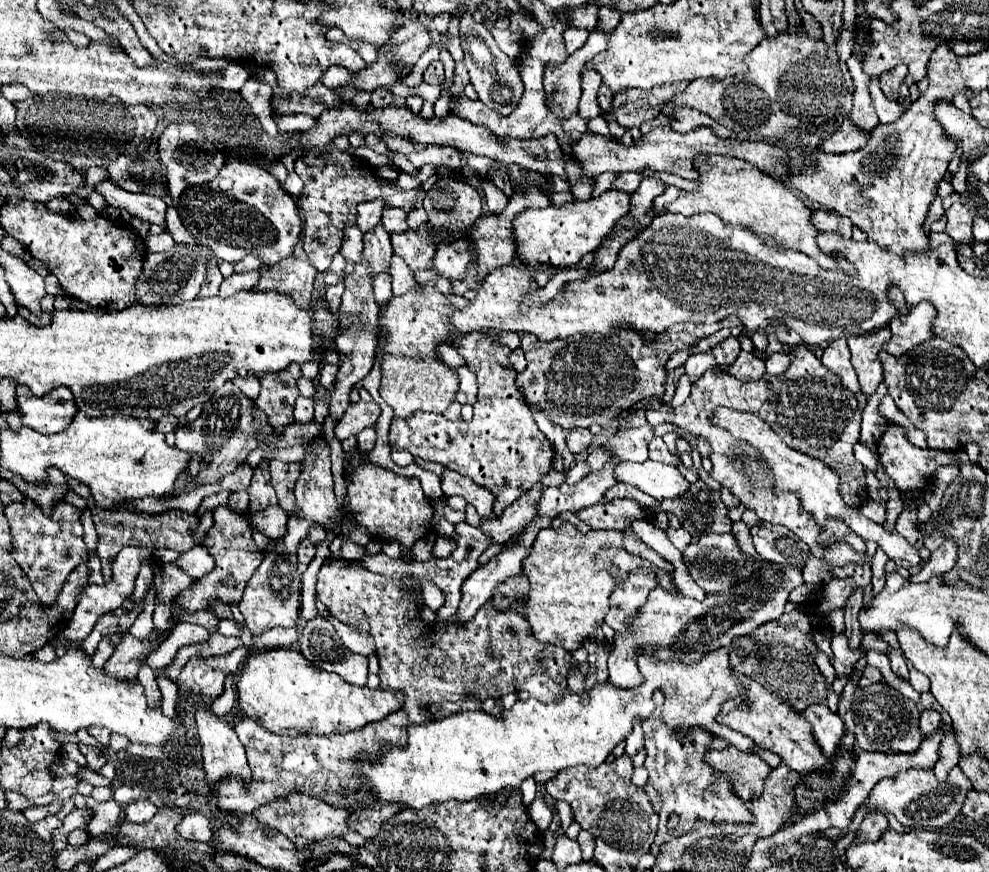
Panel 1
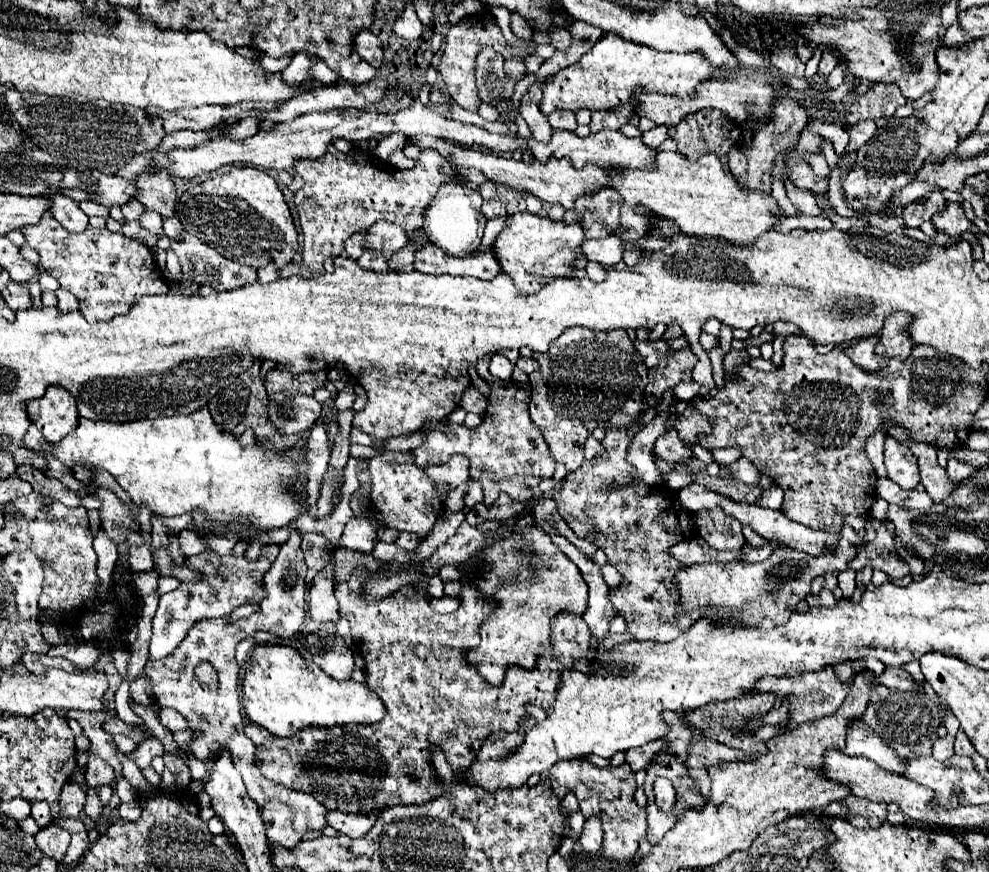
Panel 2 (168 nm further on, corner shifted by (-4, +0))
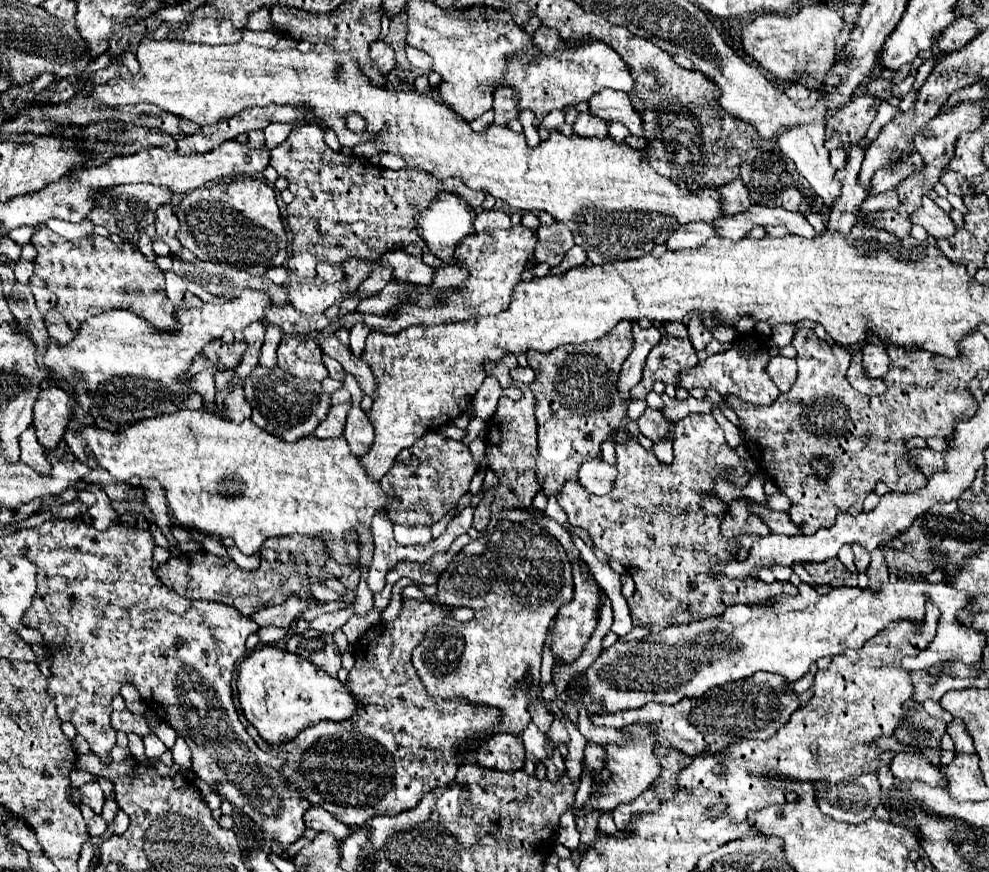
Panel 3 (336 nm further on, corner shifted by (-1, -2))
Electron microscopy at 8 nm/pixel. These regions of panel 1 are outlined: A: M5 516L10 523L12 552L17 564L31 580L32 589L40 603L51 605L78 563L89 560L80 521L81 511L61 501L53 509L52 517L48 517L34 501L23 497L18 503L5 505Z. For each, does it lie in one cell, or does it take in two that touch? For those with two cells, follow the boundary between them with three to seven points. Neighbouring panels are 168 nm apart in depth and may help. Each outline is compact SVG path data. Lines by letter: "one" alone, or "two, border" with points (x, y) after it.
A: one

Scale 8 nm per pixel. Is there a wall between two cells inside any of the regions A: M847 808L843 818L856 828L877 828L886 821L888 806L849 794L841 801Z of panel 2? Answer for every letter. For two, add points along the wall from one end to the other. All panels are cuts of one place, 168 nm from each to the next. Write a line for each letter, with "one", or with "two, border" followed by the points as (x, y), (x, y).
A: one

